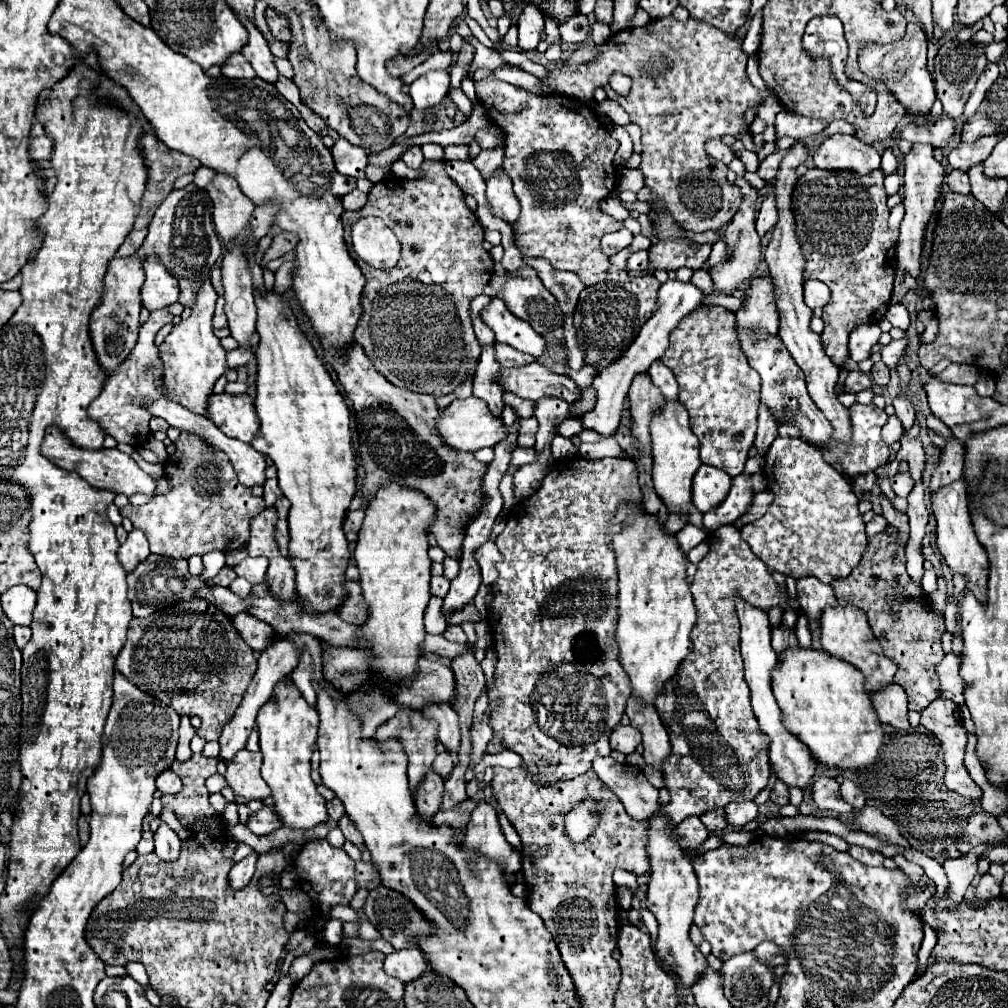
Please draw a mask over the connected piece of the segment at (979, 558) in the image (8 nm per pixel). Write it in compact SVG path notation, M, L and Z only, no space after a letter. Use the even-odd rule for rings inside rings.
M959 478L949 486L943 486L935 492L931 492L931 506L937 520L937 548L943 554L945 562L951 566L953 572L961 572L969 578L967 590L973 590L981 602L985 602L987 592L987 576L989 576L989 560L985 556L985 550L981 548L971 520L969 520L969 502L967 502L967 488L965 480Z

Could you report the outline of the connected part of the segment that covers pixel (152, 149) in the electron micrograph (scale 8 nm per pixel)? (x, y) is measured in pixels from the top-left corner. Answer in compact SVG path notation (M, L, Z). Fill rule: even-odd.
M143 134L139 138L139 148L145 158L149 178L147 178L145 194L141 200L141 212L135 220L137 230L149 226L153 212L159 208L161 200L165 200L165 196L173 190L175 178L187 172L195 172L201 166L199 160L167 148L153 134Z

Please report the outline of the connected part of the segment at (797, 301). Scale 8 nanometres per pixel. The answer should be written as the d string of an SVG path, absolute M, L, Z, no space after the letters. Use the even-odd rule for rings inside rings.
M795 142L793 148L789 150L789 154L781 160L781 166L779 166L779 172L777 172L777 178L775 178L779 222L777 222L777 226L773 230L773 238L771 238L771 242L765 250L765 262L769 266L769 274L771 274L771 280L773 280L773 286L775 286L775 304L777 304L777 312L779 312L779 338L783 340L783 344L787 346L787 350L791 352L791 356L799 364L799 368L805 372L809 396L815 400L817 408L821 408L821 412L829 418L833 428L837 428L837 440L849 440L847 408L841 406L837 396L835 396L839 366L835 366L831 362L831 358L825 354L825 350L821 346L821 336L815 334L809 328L809 320L811 320L813 312L803 302L805 258L801 256L801 248L799 248L797 238L795 238L795 222L793 222L793 212L791 212L791 192L793 192L793 184L797 180L795 168L801 166L805 162L805 158L807 158L807 148L801 142Z

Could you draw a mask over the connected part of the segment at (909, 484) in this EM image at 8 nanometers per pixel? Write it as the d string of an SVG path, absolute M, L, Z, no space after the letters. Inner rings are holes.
M905 472L905 474L895 474L893 478L891 478L891 486L893 486L893 492L897 494L897 496L909 496L909 492L913 490L913 480L911 480L911 476L909 476L909 472Z

